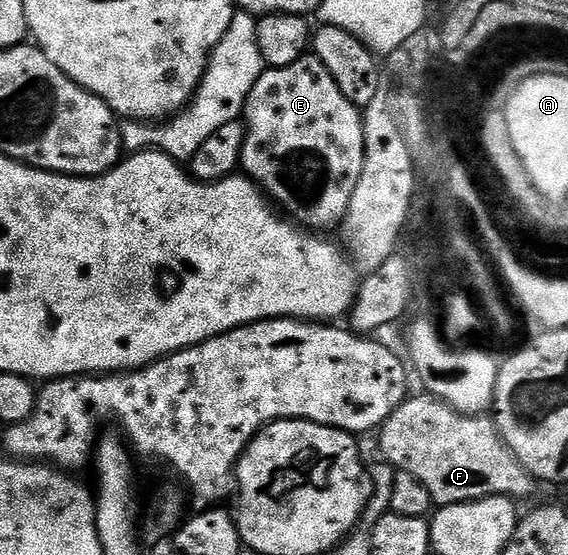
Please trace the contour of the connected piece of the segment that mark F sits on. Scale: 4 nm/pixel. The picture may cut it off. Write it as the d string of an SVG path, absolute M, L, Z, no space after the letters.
M406 396L405 402L386 419L379 430L381 453L394 470L410 473L427 487L434 506L458 505L464 501L482 501L484 497L512 497L520 499L532 491L534 478L521 466L519 459L505 446L501 432L497 430L496 420L489 415L461 413L451 408L446 401L438 397Z

